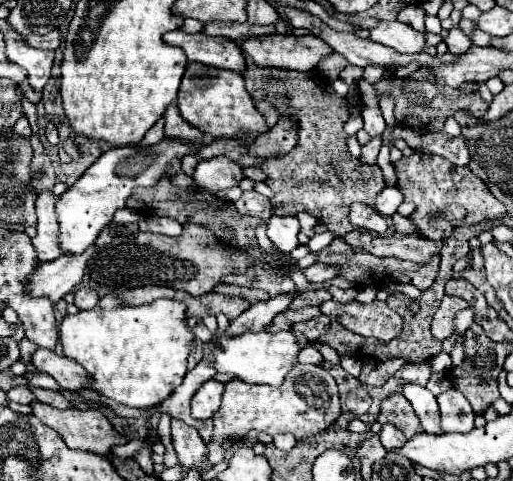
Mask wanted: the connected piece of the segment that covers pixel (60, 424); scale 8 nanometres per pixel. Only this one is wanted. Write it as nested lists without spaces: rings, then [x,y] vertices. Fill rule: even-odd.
[[[35,402],[33,406],[33,414],[49,428],[53,428],[55,432],[59,432],[59,436],[65,440],[65,444],[69,448],[79,448],[79,450],[87,450],[93,452],[97,456],[111,456],[111,450],[119,444],[125,444],[125,438],[109,424],[109,420],[103,416],[103,412],[99,408],[89,408],[89,410],[59,410],[53,408],[49,404],[41,404]]]

